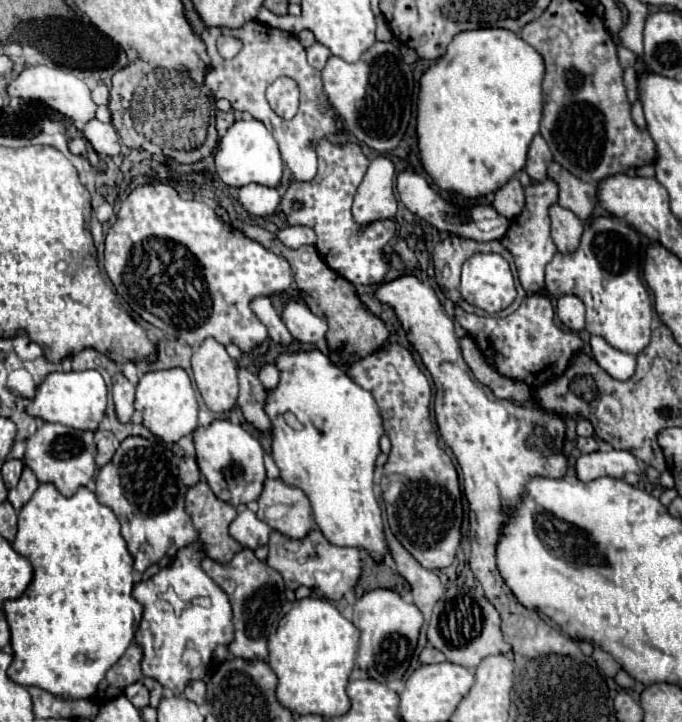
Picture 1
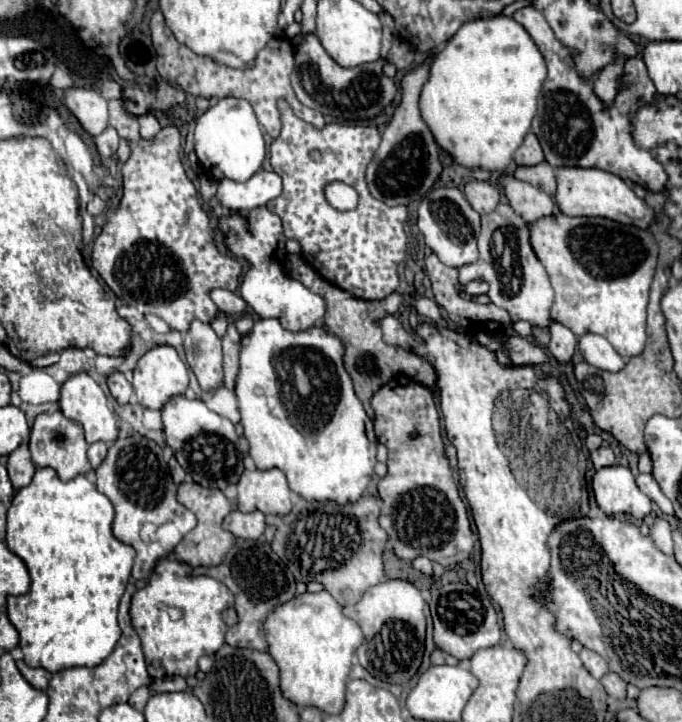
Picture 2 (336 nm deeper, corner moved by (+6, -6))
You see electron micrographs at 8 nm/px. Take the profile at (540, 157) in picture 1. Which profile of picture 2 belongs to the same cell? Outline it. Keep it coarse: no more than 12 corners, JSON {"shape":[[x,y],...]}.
{"shape":[[527,133],[513,159],[519,167],[543,163],[541,145]]}

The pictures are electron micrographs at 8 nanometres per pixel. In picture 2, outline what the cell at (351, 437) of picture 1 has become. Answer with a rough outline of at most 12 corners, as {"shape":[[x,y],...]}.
{"shape":[[255,321],[249,455],[307,501],[378,495],[373,421],[325,329]]}

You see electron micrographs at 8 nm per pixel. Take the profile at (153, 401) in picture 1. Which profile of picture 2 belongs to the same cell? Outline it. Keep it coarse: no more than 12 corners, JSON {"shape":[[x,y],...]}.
{"shape":[[169,345],[149,349],[133,371],[135,399],[161,411],[185,395],[189,373]]}

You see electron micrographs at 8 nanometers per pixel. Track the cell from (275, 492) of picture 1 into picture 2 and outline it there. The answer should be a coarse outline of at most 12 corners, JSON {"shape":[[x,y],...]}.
{"shape":[[279,469],[245,471],[239,511],[287,515],[293,507]]}

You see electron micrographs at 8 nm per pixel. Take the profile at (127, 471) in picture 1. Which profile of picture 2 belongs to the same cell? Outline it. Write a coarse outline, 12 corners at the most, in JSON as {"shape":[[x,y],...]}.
{"shape":[[143,435],[117,439],[95,469],[115,507],[113,535],[137,551],[149,579],[167,551],[141,541],[147,521],[179,507],[163,449]]}

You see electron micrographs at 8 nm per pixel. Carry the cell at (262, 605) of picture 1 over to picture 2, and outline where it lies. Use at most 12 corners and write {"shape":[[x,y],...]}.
{"shape":[[239,539],[217,567],[239,621],[225,643],[267,651],[263,621],[295,597],[269,543]]}

